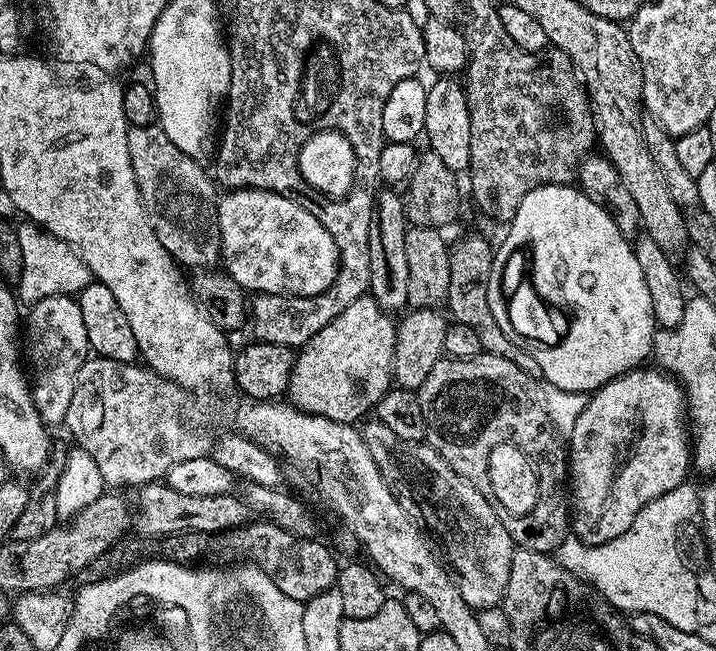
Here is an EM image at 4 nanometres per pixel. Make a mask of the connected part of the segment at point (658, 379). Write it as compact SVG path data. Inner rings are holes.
M641 366L627 369L618 378L606 382L588 396L588 405L578 422L566 448L570 477L570 528L583 544L601 544L626 534L634 518L654 498L674 490L689 479L692 464L690 428L686 423L684 390L675 376L659 367Z

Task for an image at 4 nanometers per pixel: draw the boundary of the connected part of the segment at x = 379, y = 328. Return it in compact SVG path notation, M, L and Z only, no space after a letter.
M370 295L358 298L346 307L344 313L338 314L329 326L323 327L318 334L303 344L302 350L296 352L295 370L290 374L286 393L287 403L302 412L330 418L334 422L355 425L356 420L363 421L393 383L392 355L396 345L396 326L397 321L380 309L378 302Z

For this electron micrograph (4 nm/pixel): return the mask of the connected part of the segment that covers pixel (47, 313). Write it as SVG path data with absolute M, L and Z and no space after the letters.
M47 296L38 303L31 305L26 312L26 324L28 320L28 352L26 348L26 360L32 363L30 368L30 387L32 401L36 403L36 409L45 425L63 425L68 418L70 410L70 398L74 398L74 386L78 378L78 370L82 370L85 360L89 359L90 349L86 338L86 322L82 322L82 310L79 299L72 296Z

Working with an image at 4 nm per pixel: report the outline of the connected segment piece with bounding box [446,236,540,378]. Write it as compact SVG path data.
M464 236L457 244L451 245L448 257L450 258L450 290L446 301L447 311L452 311L451 319L469 328L476 335L479 347L483 351L506 358L514 362L527 376L533 378L540 376L540 367L526 350L514 346L506 334L502 334L502 326L494 322L494 314L490 314L490 298L488 297L488 283L490 282L490 270L492 269L492 258L494 255L493 241L488 241L484 236Z

